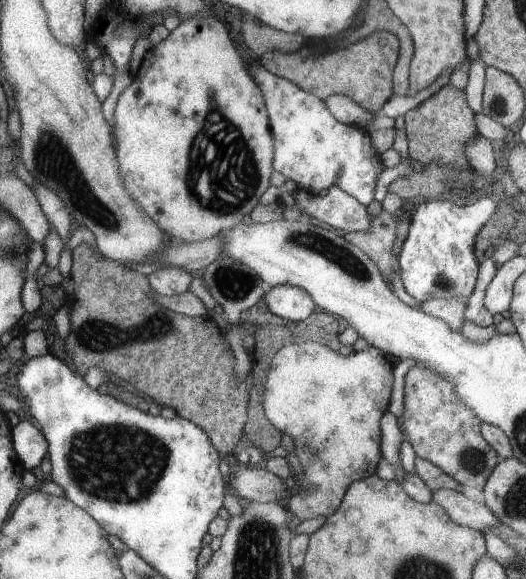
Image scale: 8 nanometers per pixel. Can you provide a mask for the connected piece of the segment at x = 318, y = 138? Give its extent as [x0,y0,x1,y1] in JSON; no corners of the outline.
[248,62,385,207]

